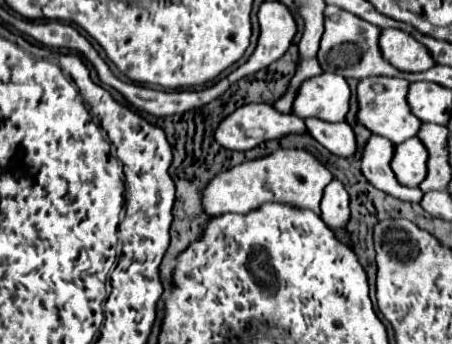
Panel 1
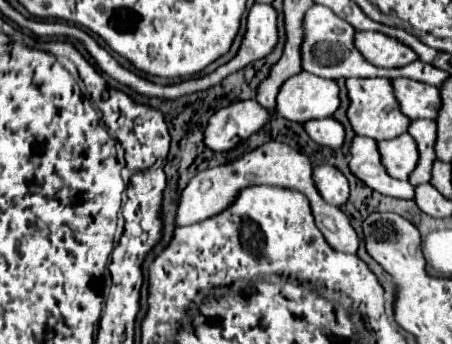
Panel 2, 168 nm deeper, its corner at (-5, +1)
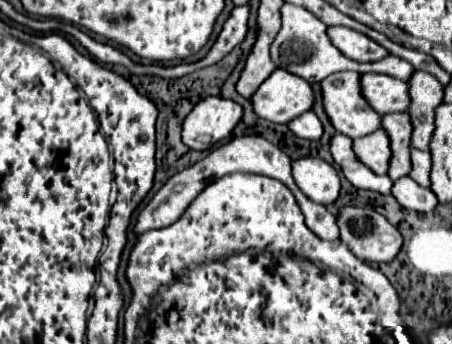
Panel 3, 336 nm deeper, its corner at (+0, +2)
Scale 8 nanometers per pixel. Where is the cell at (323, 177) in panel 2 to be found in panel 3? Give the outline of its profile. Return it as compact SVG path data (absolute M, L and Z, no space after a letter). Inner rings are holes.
M298 158L292 162L292 176L298 188L318 204L332 204L340 194L340 178L332 164L320 158Z

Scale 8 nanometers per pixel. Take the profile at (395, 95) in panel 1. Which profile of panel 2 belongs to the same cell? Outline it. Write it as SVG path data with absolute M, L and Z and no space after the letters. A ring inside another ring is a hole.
M347 79L345 87L351 101L347 109L347 119L355 135L383 141L383 139L393 139L395 135L407 133L409 119L401 115L399 103L395 103L395 95L391 91L391 79Z

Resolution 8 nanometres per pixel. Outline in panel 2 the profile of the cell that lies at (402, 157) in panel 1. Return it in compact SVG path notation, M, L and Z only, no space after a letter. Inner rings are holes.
M403 133L395 139L379 141L377 149L381 155L381 163L385 165L391 177L409 179L409 173L415 169L415 163L417 163L415 141L411 139L411 135Z

